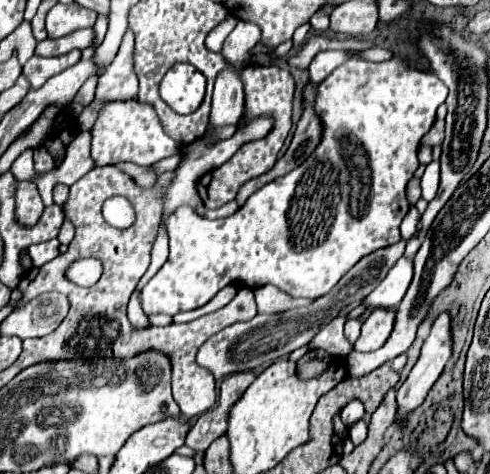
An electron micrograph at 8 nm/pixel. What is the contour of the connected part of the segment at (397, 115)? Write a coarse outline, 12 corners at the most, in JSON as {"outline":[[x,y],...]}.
{"outline":[[350,58],[324,138],[218,220],[178,208],[144,314],[318,298],[402,240],[448,88]]}

